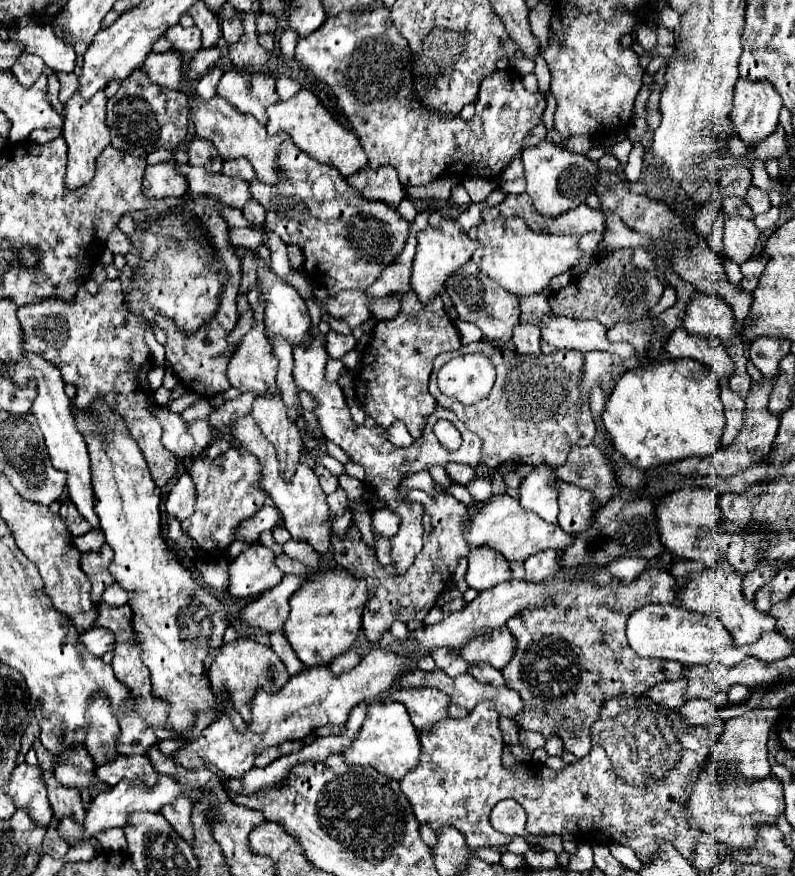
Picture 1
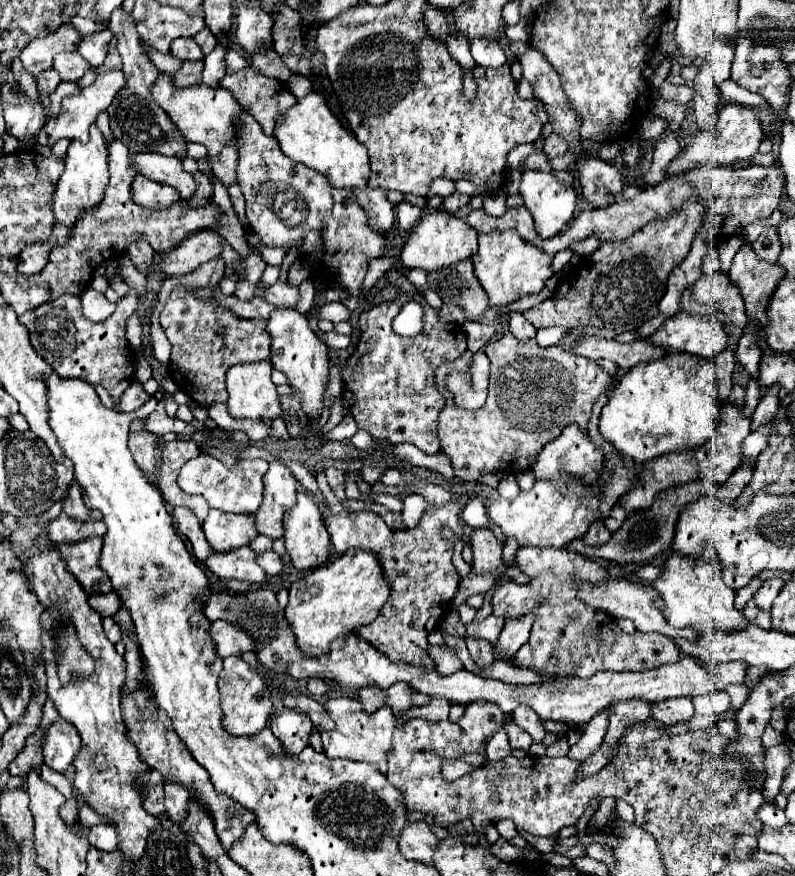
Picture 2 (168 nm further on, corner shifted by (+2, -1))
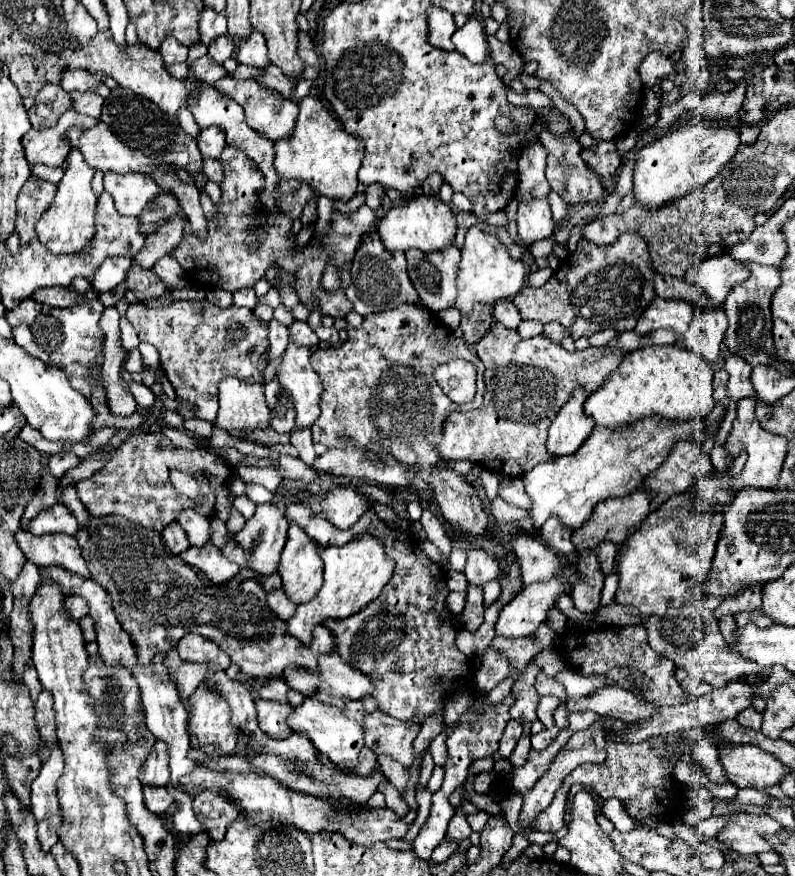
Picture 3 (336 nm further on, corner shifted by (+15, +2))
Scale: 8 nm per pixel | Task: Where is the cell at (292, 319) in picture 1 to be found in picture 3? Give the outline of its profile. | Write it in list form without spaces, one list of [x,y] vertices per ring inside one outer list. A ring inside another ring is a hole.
[[[292,341],[286,347],[282,365],[278,367],[278,379],[284,389],[290,391],[296,403],[296,427],[310,429],[318,419],[320,381],[310,365],[310,349],[296,347]]]

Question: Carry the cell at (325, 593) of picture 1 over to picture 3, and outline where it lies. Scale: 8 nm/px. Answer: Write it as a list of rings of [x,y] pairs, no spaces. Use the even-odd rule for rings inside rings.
[[[358,535],[342,547],[328,545],[322,551],[322,561],[324,561],[324,585],[320,593],[310,603],[298,605],[294,617],[286,623],[288,635],[296,637],[300,643],[312,641],[312,629],[316,625],[322,625],[328,619],[346,619],[348,615],[354,615],[364,605],[374,601],[382,593],[384,585],[390,581],[394,571],[394,561],[386,555],[384,545],[374,535]]]

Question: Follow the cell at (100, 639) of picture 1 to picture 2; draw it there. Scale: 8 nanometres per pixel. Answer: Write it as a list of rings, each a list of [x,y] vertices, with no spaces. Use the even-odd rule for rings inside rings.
[[[103,618],[103,628],[105,628],[107,638],[109,638],[113,644],[117,644],[117,642],[121,640],[121,630],[119,630],[119,626],[117,626],[111,618]]]

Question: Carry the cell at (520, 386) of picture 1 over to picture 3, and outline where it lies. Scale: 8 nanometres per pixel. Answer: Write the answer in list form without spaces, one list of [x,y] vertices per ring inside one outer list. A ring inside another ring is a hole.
[[[500,323],[476,343],[475,351],[488,375],[484,403],[469,413],[453,412],[444,423],[442,443],[436,445],[436,451],[448,461],[472,459],[502,477],[522,477],[538,463],[556,459],[546,449],[548,427],[556,411],[576,387],[586,387],[586,393],[592,393],[622,363],[620,349],[588,347],[584,351],[566,351],[546,335],[524,341],[514,329]]]

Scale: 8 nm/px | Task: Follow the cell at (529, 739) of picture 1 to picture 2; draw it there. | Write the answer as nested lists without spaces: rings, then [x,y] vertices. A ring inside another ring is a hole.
[[[517,708],[513,712],[513,722],[517,726],[521,726],[531,738],[535,744],[541,744],[543,736],[545,736],[545,730],[541,726],[541,720],[537,718],[537,714],[533,714],[533,710],[527,710],[527,708]]]

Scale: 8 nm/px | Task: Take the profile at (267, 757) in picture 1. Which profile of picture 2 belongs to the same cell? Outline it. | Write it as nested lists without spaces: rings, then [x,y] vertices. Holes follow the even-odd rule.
[[[289,708],[275,710],[269,726],[271,732],[279,738],[283,750],[292,755],[298,755],[309,744],[309,734],[313,732],[313,724],[307,714]]]

